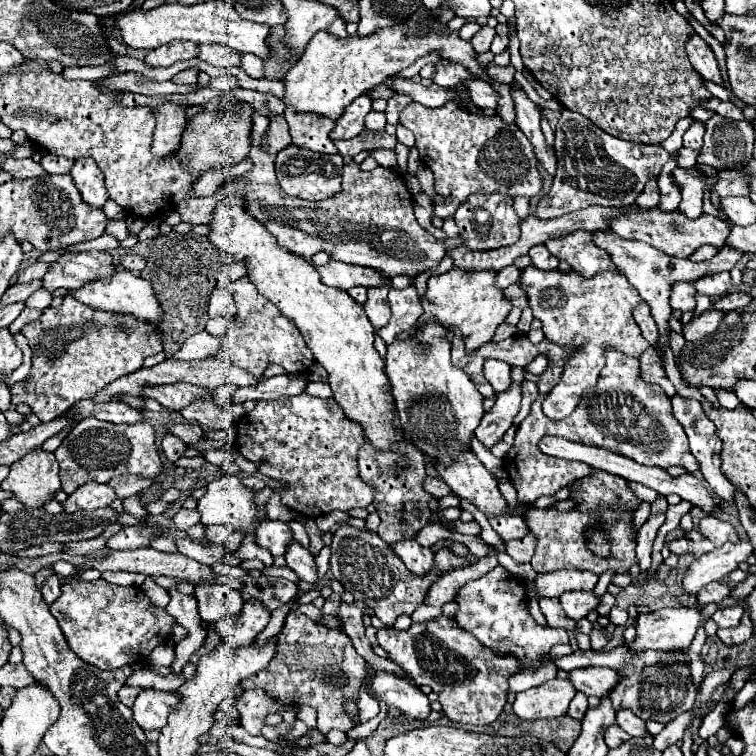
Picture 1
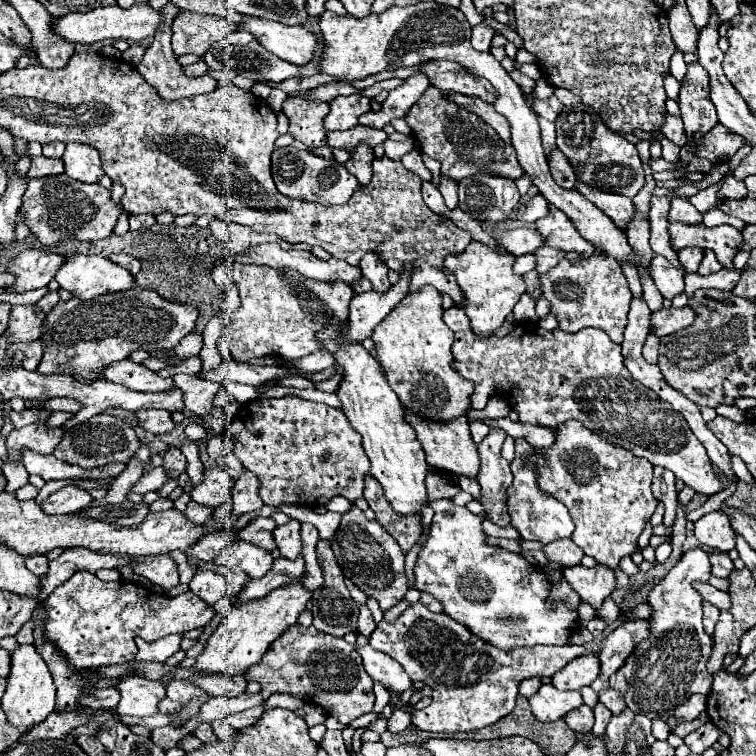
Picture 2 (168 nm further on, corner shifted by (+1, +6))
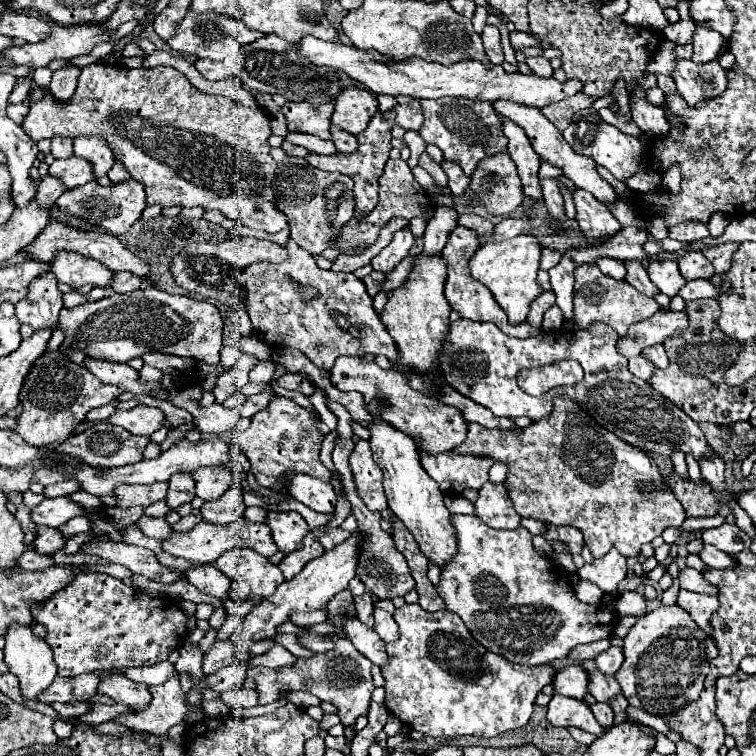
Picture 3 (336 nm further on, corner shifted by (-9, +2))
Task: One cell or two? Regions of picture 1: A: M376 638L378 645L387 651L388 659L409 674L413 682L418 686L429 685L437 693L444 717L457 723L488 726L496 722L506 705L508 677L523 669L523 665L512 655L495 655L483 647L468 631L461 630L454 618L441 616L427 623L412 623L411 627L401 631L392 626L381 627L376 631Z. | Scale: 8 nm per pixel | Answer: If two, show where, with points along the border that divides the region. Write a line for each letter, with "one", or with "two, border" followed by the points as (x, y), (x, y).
A: one

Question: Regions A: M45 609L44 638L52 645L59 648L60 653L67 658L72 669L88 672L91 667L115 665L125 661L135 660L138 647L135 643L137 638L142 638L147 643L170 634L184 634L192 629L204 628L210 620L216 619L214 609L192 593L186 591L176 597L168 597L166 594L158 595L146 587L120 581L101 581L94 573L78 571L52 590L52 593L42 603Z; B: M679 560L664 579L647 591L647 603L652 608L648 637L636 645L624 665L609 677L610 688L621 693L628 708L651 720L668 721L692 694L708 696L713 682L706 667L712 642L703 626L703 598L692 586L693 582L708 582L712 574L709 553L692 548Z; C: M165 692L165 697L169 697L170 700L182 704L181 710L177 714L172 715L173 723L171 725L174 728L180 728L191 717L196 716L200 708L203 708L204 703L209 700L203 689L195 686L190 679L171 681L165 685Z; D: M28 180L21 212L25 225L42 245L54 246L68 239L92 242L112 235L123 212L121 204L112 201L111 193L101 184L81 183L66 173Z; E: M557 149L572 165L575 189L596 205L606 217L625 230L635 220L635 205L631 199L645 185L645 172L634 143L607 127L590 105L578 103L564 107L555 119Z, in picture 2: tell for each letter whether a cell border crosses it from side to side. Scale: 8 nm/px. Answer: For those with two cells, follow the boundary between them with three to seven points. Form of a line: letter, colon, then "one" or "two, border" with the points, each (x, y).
A: one
B: one
C: one
D: one
E: two, border (577, 178), (595, 188), (623, 194), (630, 200)

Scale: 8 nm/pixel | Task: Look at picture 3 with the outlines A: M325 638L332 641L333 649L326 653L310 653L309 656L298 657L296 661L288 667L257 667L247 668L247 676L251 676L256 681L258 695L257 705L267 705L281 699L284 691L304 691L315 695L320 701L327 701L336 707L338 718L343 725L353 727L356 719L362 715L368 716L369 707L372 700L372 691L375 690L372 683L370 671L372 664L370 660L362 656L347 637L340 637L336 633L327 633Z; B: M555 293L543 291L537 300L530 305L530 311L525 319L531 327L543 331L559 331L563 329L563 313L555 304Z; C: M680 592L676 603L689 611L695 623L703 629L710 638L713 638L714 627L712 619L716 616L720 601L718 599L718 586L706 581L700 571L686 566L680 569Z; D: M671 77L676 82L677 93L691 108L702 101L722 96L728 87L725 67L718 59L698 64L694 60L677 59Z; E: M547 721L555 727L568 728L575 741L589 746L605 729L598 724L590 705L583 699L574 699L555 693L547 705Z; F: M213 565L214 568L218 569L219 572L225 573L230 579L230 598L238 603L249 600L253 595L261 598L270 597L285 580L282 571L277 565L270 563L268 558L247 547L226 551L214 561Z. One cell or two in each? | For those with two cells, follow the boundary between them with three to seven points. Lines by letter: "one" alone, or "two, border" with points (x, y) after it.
A: one
B: two, border (555, 304), (543, 313), (543, 329)
C: two, border (681, 588), (696, 593), (716, 596)
D: one
E: two, border (568, 728), (570, 726), (578, 726), (599, 735)
F: one

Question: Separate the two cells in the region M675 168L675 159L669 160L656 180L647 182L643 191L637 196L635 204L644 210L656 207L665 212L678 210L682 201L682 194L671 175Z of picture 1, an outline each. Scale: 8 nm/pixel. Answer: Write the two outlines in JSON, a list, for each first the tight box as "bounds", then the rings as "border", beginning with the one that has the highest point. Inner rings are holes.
[{"bounds":[656,159,682,212],"border":[[[675,159],[669,160],[666,166],[662,168],[660,175],[656,177],[660,192],[660,203],[658,203],[657,208],[661,209],[661,211],[670,212],[678,210],[682,201],[681,190],[677,187],[671,175],[672,170],[675,170],[675,168]]]},{"bounds":[635,180,660,210],"border":[[[650,180],[643,188],[643,191],[639,193],[639,196],[637,196],[635,204],[644,210],[648,210],[649,208],[656,208],[658,203],[660,203],[658,184],[656,180]]]}]

